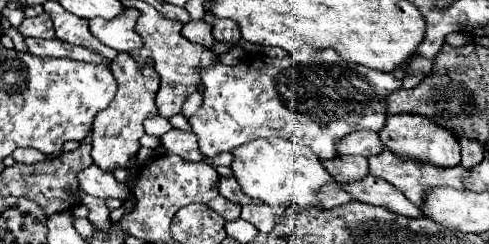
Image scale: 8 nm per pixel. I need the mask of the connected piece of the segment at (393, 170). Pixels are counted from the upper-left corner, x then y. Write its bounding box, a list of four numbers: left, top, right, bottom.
[369,149,467,207]

